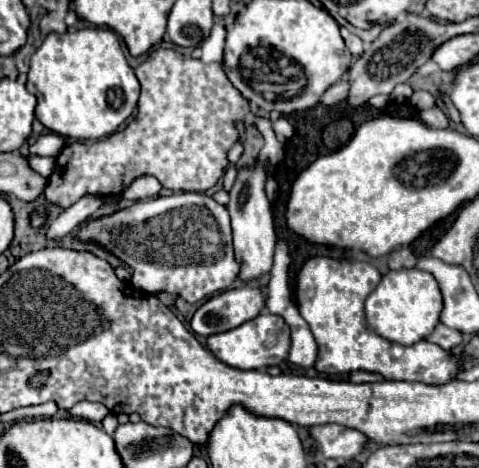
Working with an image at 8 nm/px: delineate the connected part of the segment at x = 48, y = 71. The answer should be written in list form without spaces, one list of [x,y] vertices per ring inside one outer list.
[[[87,27],[63,35],[49,33],[31,57],[27,90],[37,97],[35,117],[53,133],[71,139],[99,139],[115,133],[117,127],[131,115],[139,99],[139,81],[123,55],[117,35],[111,29],[101,27]]]

